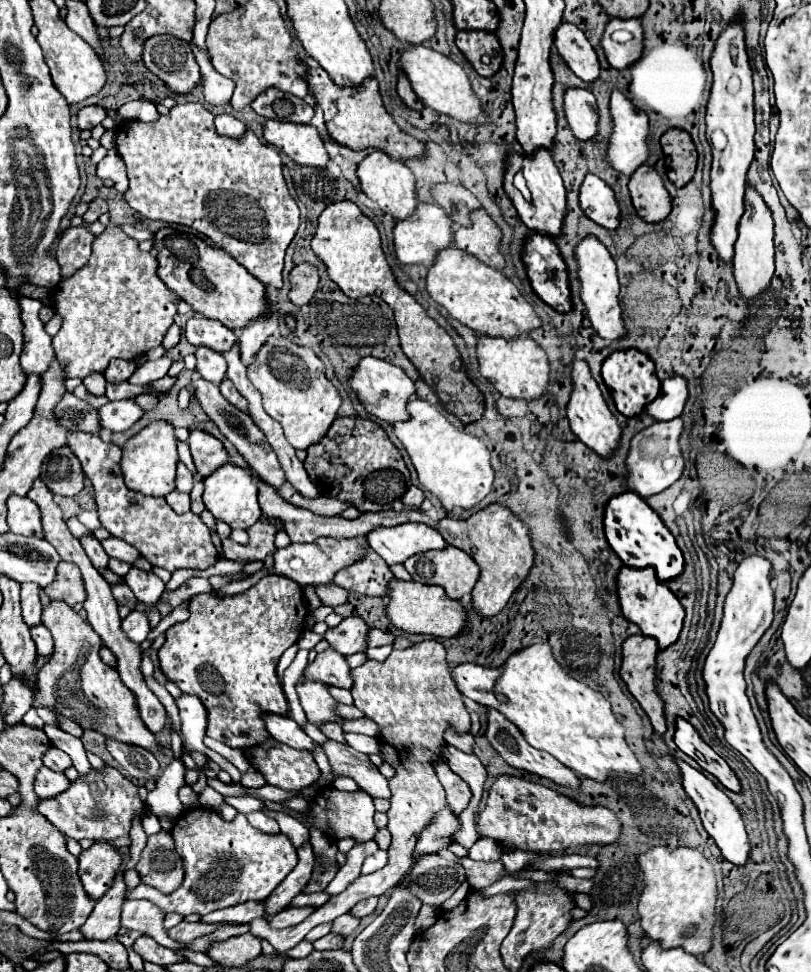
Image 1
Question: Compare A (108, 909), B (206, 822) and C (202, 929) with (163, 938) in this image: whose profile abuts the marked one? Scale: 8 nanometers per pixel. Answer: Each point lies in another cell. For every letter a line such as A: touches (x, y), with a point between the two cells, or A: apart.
A: touches (121, 913)
B: touches (150, 901)
C: touches (172, 938)

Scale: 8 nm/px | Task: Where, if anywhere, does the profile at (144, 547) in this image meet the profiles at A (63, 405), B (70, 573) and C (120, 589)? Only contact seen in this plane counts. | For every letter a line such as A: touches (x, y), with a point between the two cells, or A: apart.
A: touches (83, 431)
B: apart
C: apart

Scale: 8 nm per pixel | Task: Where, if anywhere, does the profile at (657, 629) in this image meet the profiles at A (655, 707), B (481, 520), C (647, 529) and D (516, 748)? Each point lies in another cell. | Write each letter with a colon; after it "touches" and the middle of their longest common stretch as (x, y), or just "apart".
A: touches (653, 638)
B: apart
C: touches (646, 567)
D: apart

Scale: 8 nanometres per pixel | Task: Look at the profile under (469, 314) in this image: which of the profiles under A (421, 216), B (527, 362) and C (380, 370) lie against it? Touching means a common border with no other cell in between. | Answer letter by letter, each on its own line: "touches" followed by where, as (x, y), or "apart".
A: touches (438, 251)
B: touches (502, 336)
C: apart

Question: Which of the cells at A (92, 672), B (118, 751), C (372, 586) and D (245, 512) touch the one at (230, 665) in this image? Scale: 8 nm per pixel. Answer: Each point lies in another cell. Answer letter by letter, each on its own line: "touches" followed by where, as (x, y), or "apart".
A: apart
B: apart
C: apart
D: apart

